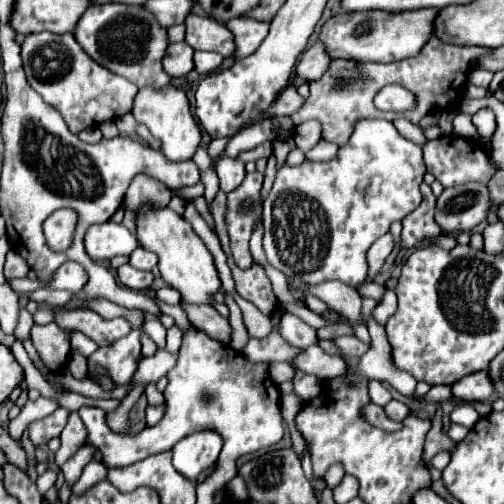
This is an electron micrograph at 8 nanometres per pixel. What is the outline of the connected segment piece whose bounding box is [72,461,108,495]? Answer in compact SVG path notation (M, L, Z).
M90 461L90 463L84 467L82 477L74 483L72 493L76 493L76 495L84 493L88 487L92 487L92 485L96 485L98 481L106 479L106 473L108 473L108 471L106 471L106 467L104 467L100 461Z

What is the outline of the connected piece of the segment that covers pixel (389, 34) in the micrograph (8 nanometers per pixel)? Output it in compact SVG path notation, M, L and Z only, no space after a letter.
M418 9L410 13L382 13L382 11L362 11L362 13L340 13L330 17L318 35L324 43L326 53L332 59L394 59L402 61L414 57L424 45L426 37L432 37L432 21L438 15L434 9Z

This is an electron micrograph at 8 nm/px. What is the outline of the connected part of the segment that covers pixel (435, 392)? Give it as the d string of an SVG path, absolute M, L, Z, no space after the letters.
M438 385L431 388L431 394L425 395L422 399L427 403L440 403L440 401L449 399L451 397L451 386L450 385Z

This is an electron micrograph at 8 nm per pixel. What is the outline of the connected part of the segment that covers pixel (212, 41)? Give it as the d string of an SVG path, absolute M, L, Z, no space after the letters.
M190 13L184 19L186 25L186 43L192 49L198 51L214 51L224 55L226 59L232 57L234 53L234 43L230 37L230 31L226 29L226 25L210 19L210 17L202 17L196 13Z

